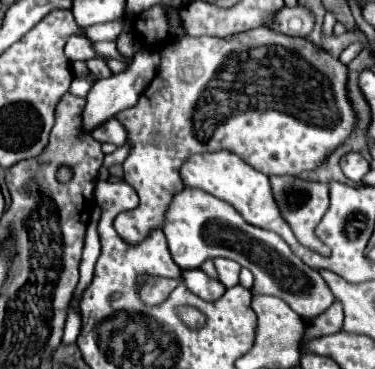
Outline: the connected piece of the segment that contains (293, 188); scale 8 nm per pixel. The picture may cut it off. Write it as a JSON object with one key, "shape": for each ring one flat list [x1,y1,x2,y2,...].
{"shape":[[270,176,270,184,282,216,306,246,306,236,314,232,330,206,328,184,306,182,298,176]]}

